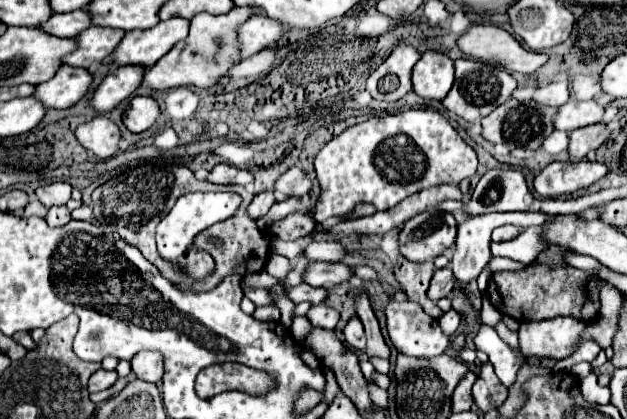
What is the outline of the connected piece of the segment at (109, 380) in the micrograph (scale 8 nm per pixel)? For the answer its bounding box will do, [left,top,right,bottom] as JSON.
[88,369,118,393]

